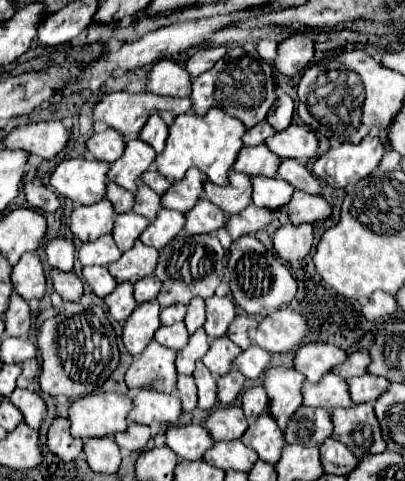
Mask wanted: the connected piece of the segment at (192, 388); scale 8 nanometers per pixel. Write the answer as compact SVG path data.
M180 375L180 383L178 383L178 391L180 391L180 399L182 399L182 405L184 405L184 411L190 413L196 403L198 403L198 397L196 397L196 383L194 383L194 377L184 377Z

